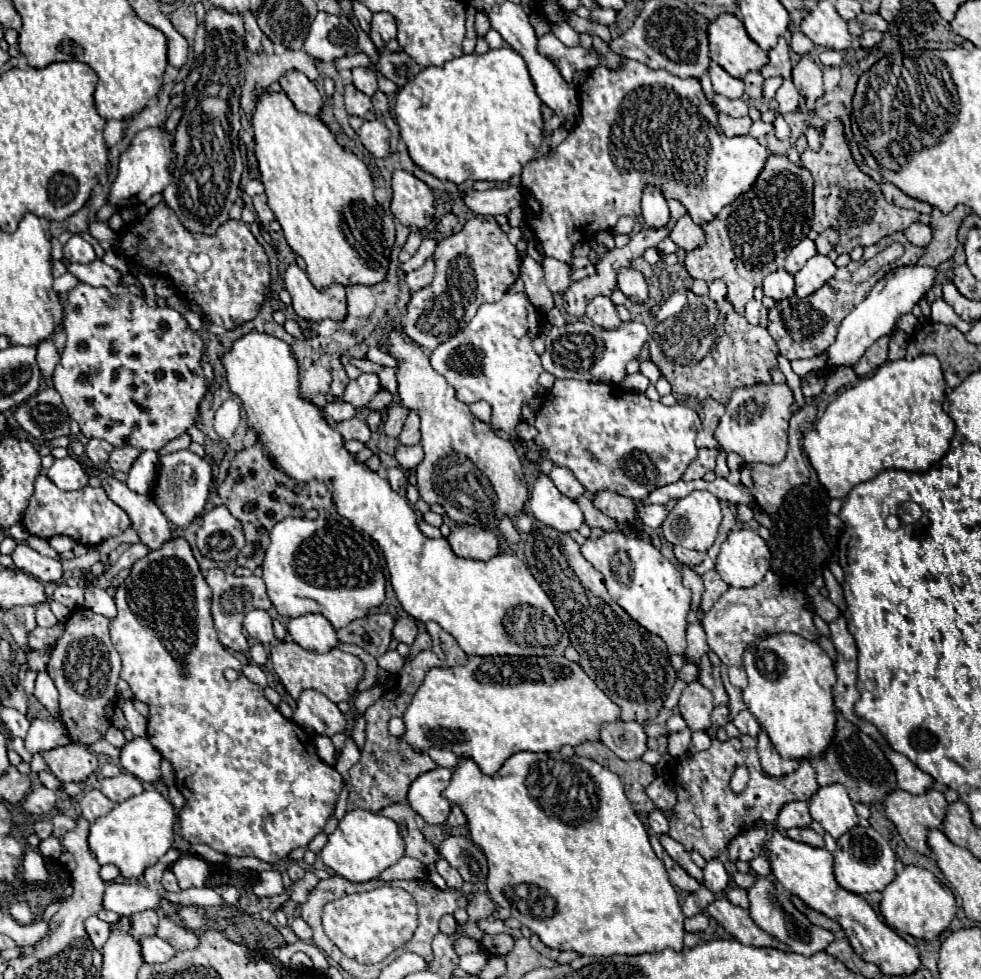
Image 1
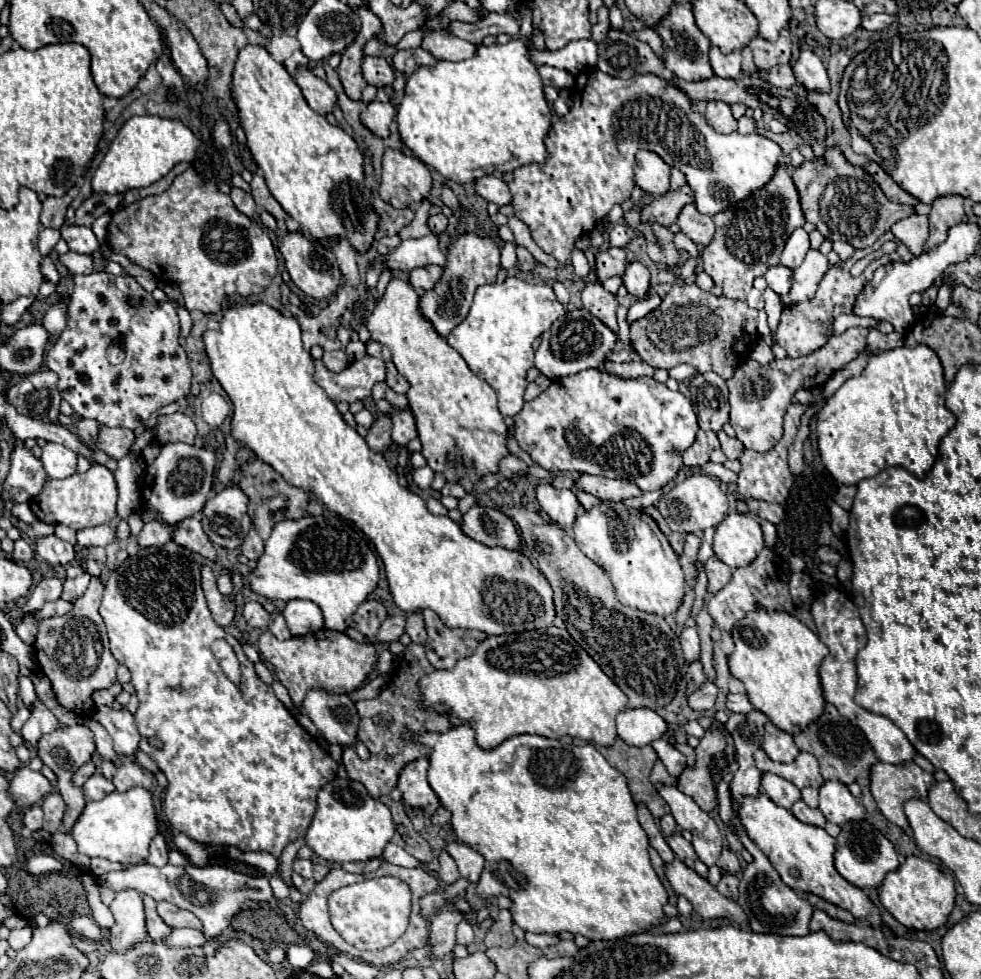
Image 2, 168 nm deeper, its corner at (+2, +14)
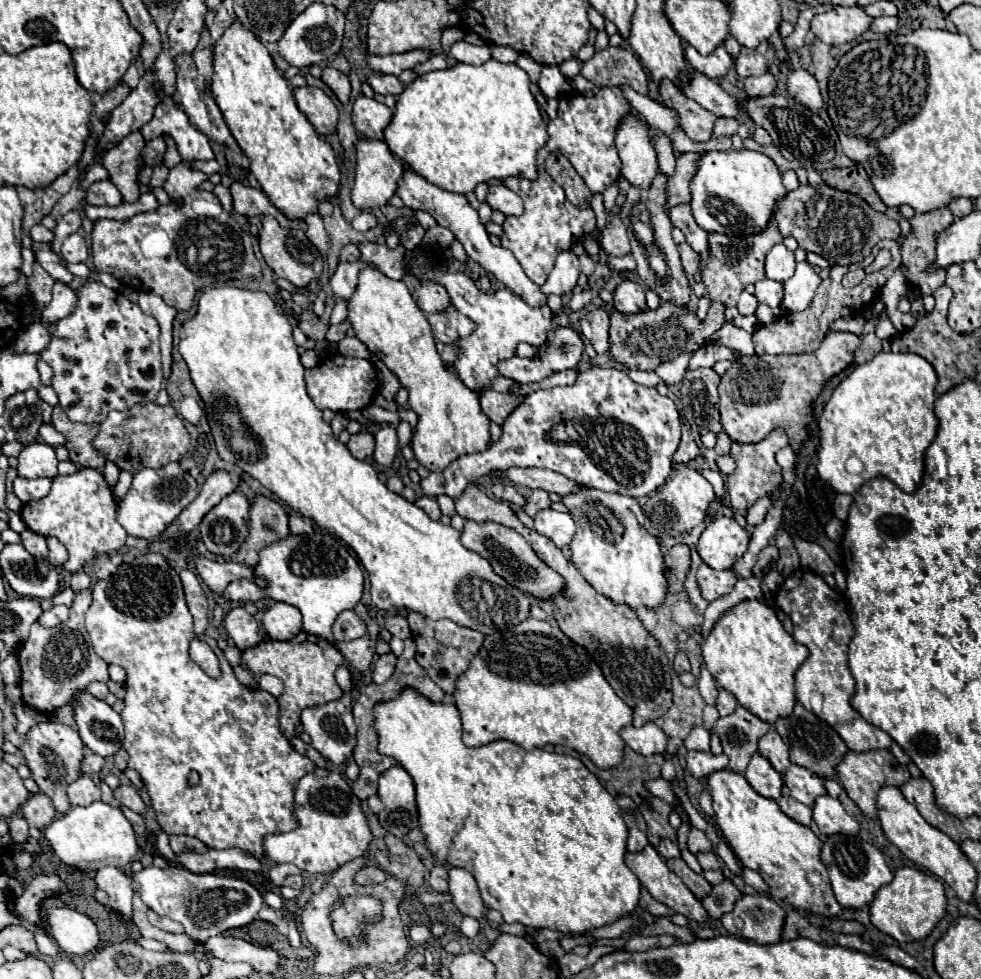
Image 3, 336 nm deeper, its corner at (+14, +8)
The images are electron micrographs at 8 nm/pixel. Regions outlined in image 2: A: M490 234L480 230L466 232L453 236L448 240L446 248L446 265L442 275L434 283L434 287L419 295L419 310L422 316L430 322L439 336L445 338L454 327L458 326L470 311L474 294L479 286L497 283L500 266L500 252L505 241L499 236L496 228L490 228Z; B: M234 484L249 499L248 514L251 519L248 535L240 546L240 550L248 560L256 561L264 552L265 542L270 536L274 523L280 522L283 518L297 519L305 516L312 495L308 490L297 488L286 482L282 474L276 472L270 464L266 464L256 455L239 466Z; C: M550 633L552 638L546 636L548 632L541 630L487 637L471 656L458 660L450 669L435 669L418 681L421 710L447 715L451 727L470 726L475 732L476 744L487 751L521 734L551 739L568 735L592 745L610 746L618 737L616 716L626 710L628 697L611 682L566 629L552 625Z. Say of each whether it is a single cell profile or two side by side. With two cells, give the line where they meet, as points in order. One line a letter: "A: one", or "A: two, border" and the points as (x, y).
A: one
B: one
C: one

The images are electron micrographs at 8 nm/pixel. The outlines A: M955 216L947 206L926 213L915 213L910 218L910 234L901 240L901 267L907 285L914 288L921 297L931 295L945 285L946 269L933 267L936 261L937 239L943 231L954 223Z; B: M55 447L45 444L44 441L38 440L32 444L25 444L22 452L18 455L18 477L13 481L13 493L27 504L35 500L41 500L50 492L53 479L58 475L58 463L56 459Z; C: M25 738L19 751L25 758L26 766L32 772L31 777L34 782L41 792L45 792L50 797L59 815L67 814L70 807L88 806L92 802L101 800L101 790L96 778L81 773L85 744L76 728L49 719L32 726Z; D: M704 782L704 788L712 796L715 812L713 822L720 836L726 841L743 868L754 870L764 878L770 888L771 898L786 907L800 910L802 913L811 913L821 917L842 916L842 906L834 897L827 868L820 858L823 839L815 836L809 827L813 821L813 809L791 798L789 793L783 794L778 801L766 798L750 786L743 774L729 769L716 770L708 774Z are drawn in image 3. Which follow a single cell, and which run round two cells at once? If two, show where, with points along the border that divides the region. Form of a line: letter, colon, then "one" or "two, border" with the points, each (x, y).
A: one
B: two, border (18, 477), (31, 479), (33, 477), (45, 476), (52, 479)
C: two, border (81, 773), (66, 788), (70, 806)
D: two, border (777, 801), (777, 805), (789, 817), (808, 827)

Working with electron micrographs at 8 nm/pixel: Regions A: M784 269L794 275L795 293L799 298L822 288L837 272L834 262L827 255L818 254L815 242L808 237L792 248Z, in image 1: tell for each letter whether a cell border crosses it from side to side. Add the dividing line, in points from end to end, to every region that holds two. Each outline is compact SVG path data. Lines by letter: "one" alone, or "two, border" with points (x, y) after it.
A: two, border (817, 253), (805, 264), (794, 275)

